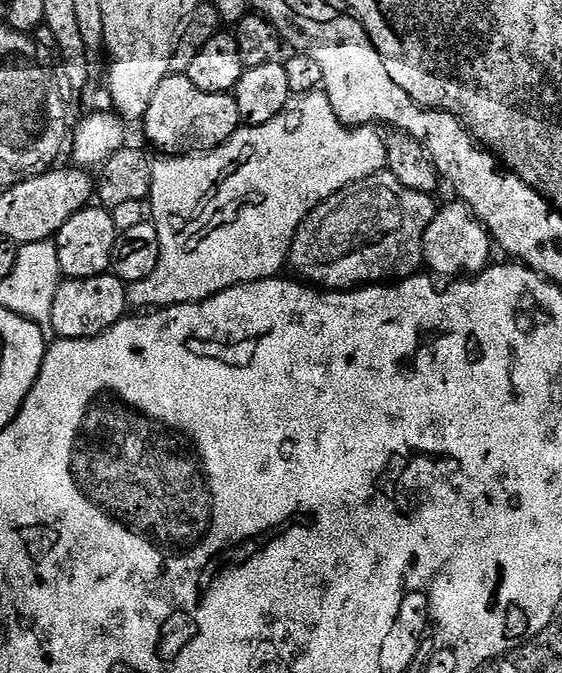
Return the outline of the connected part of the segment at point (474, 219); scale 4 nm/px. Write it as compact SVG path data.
M463 202L448 204L439 209L436 217L426 226L424 235L424 264L429 273L444 278L471 278L489 267L492 240L489 229L481 223L476 213Z

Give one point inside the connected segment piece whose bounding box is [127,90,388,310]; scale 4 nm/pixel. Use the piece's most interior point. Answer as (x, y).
(227, 217)

